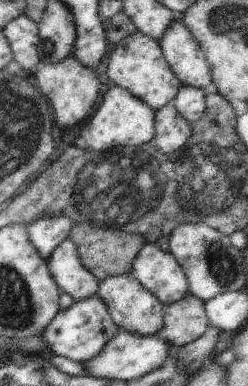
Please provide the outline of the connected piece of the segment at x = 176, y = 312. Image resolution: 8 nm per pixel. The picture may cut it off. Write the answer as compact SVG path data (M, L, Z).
M190 292L174 304L165 307L164 326L157 334L175 348L198 340L210 326L205 302Z

